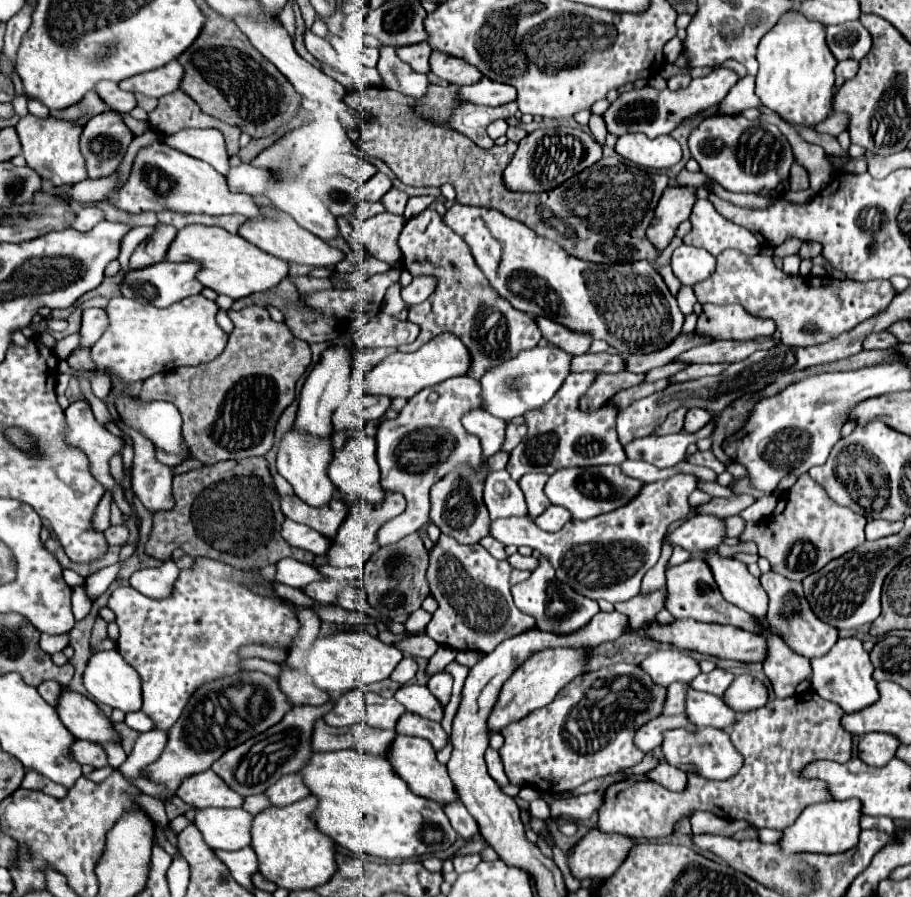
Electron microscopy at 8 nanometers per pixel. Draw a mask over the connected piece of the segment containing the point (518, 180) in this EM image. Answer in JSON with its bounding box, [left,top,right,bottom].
[504,127,602,193]

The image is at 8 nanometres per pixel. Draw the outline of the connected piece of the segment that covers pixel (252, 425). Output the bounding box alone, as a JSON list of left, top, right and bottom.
[138,307,312,465]

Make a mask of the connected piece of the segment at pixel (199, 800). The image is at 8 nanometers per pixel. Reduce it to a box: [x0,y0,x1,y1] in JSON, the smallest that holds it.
[178,769,244,807]

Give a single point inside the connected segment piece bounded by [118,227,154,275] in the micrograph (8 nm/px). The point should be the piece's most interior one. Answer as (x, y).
(136, 236)

